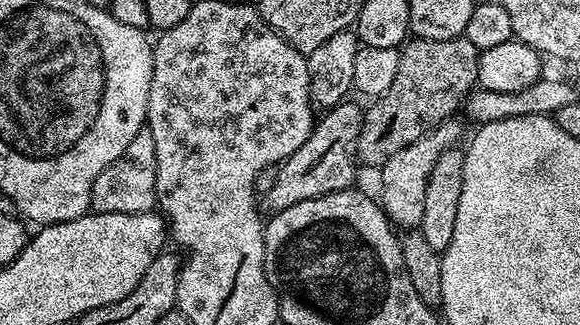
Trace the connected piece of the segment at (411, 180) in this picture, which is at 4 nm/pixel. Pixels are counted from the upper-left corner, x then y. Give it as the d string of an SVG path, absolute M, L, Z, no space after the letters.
M455 120L443 121L421 139L409 143L409 147L401 147L401 151L397 151L397 155L389 158L378 170L377 197L383 206L384 215L391 220L392 226L403 231L418 230L421 215L425 215L425 187L429 186L430 173L433 171L434 164L444 152L459 145L459 136L463 133L464 122Z

